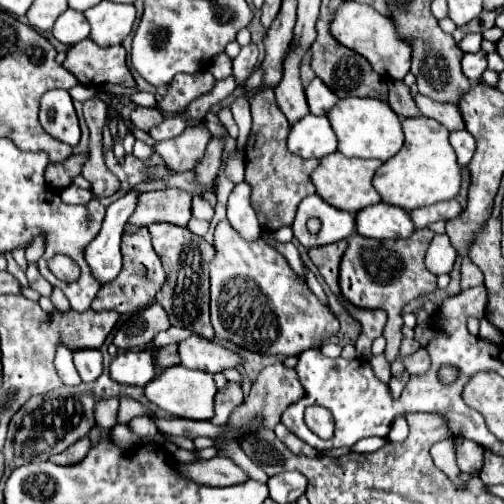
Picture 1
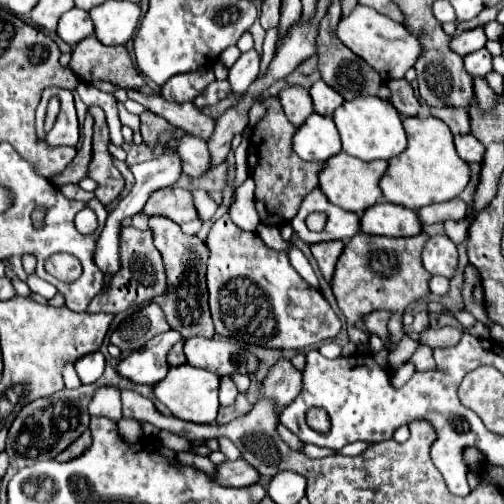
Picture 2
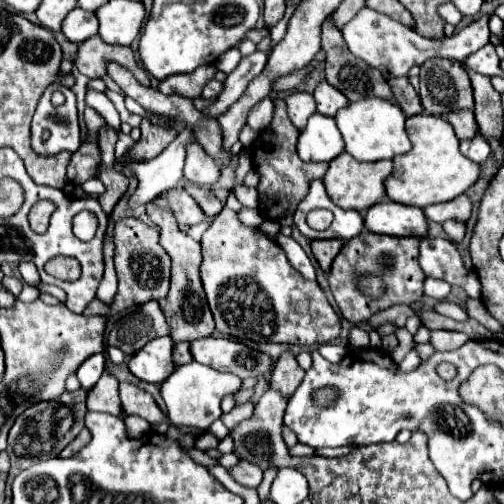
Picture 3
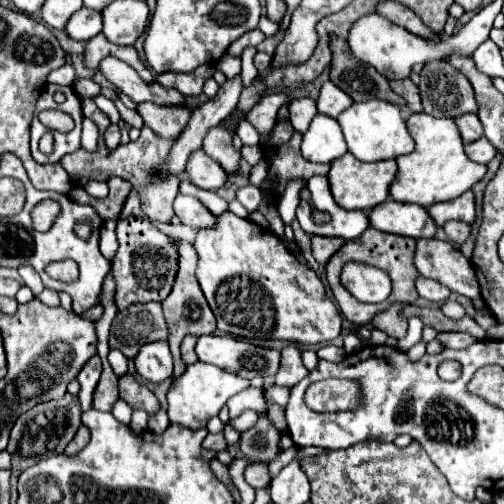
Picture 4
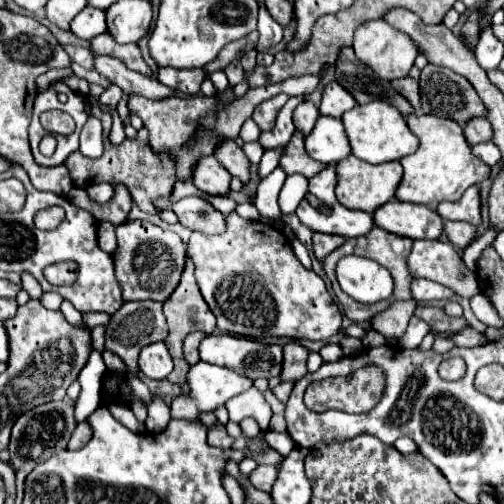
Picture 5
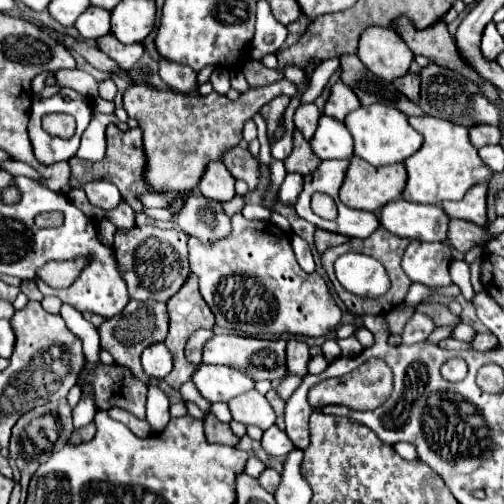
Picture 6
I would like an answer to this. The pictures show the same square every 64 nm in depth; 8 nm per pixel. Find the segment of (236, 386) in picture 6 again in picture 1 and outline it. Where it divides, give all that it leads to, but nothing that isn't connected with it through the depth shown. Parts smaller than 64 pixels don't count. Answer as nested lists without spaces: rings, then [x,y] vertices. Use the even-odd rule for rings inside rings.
[[[172,366],[166,368],[156,380],[146,384],[144,388],[146,398],[150,404],[156,404],[164,410],[168,410],[176,418],[188,418],[188,420],[212,420],[214,416],[214,396],[218,392],[214,384],[214,376],[210,372],[202,370],[190,370],[186,366]]]

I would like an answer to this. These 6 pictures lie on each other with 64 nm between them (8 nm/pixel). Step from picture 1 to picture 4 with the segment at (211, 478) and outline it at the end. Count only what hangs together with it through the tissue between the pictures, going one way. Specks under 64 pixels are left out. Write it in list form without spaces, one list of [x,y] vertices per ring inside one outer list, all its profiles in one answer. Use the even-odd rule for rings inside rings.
[[[250,464],[248,468],[246,468],[246,482],[254,488],[254,490],[258,490],[258,488],[268,488],[270,486],[270,470],[268,470],[268,464]]]

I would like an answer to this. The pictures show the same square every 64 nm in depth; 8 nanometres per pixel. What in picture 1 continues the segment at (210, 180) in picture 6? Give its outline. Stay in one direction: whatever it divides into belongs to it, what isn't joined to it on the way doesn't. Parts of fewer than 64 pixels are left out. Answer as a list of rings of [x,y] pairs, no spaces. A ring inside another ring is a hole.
[[[206,126],[186,128],[180,136],[166,142],[158,142],[156,150],[162,156],[162,160],[168,160],[168,164],[176,168],[176,172],[186,172],[194,170],[196,164],[202,160],[210,138],[212,136]]]

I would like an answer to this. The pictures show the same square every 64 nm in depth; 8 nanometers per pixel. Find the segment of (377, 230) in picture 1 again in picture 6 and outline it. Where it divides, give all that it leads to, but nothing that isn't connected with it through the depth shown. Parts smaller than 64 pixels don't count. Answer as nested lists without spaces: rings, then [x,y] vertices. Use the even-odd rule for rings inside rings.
[[[400,198],[382,208],[380,222],[400,238],[444,242],[450,218],[438,204],[416,204]]]

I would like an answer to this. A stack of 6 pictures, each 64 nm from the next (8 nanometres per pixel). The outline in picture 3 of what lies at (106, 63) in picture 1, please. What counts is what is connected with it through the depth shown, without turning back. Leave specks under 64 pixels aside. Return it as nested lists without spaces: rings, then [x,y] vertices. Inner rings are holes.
[[[92,36],[80,44],[78,56],[76,56],[76,66],[88,78],[102,78],[106,74],[108,60],[116,60],[118,64],[124,64],[128,70],[134,72],[134,76],[142,84],[150,86],[150,74],[136,60],[130,46],[112,46],[112,44],[106,44],[100,36]]]

